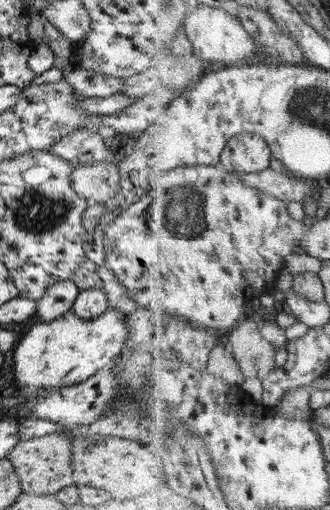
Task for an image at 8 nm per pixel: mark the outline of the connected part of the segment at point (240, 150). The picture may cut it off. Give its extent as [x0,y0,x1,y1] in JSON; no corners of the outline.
[220,133,272,173]

